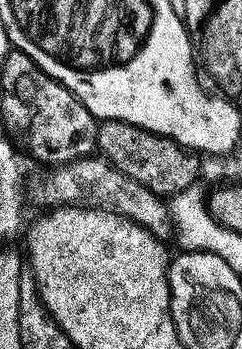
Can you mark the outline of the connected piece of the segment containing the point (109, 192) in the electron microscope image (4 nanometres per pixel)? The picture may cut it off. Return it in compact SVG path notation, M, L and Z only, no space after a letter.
M94 155L88 159L79 159L75 163L62 164L44 177L43 181L37 179L27 189L28 200L45 209L58 209L63 206L76 206L79 204L102 207L123 215L127 219L141 224L147 231L151 231L156 240L167 241L175 231L174 222L170 213L170 206L160 197L147 189L140 182L133 181L117 170L106 159Z

